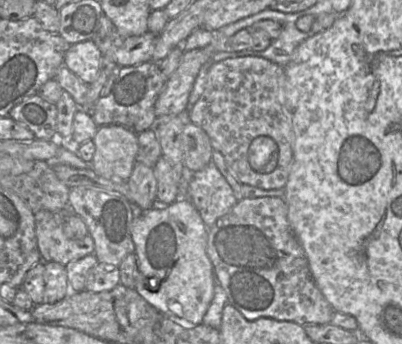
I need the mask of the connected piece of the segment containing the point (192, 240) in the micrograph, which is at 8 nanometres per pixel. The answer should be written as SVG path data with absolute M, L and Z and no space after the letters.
M177 200L166 207L155 204L150 210L142 210L132 227L134 253L137 259L137 280L135 290L151 306L165 317L192 327L203 323L203 318L214 297L216 286L213 265L207 254L209 228L200 213L188 200Z

